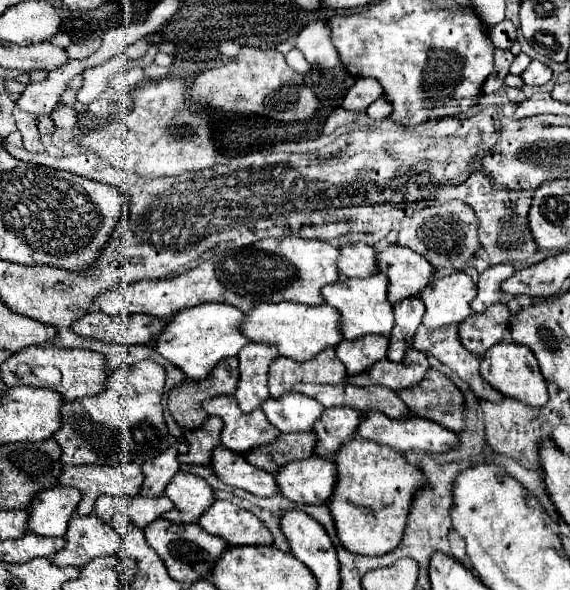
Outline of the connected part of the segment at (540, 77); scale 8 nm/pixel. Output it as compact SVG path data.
M531 61L529 67L523 71L521 79L525 85L545 85L551 79L551 75L553 75L551 67L547 67L541 61Z

